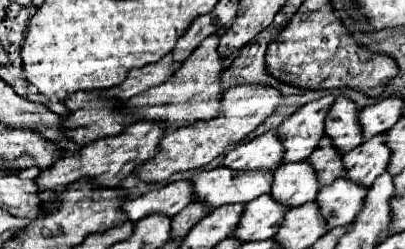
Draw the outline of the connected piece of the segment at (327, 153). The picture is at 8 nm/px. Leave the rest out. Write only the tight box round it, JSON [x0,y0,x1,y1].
[308,135,344,185]

